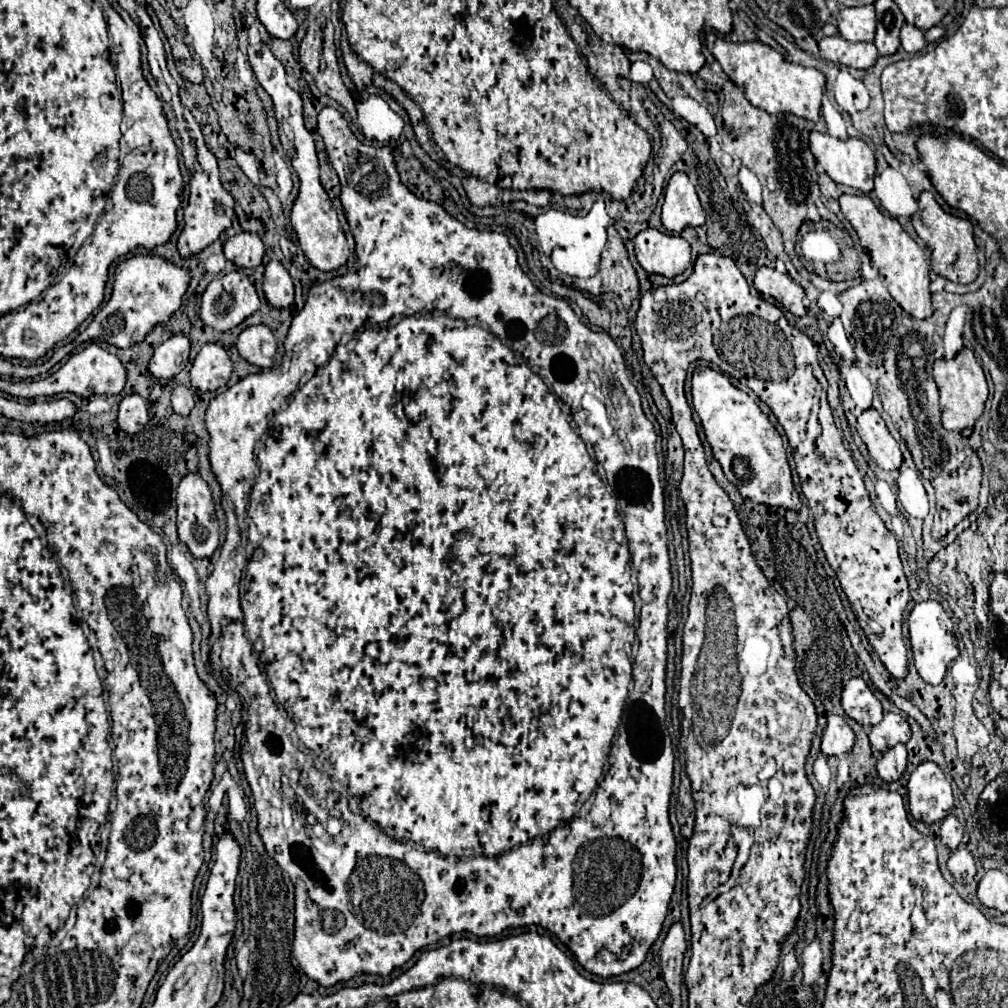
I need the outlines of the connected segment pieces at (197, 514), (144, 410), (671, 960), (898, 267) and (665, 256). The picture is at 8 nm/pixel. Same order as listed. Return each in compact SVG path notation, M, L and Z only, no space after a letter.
M186 473L178 485L178 495L176 495L176 505L178 505L178 537L182 543L188 545L194 557L208 559L218 547L220 541L220 529L218 529L218 519L216 519L216 507L212 499L210 485L200 477L200 473Z
M138 393L126 395L120 401L118 427L126 433L138 433L148 423L148 401Z
M674 923L662 943L660 959L664 981L670 989L672 1001L680 1001L680 983L682 983L682 959L686 952L685 932L682 923Z
M842 195L840 207L844 217L858 233L862 247L868 251L872 259L872 267L878 269L880 279L888 289L888 293L892 295L892 299L910 317L928 319L932 315L932 303L930 303L930 259L926 255L926 249L922 249L894 217L882 213L868 195Z
M646 229L634 237L634 253L648 273L676 277L690 265L690 245L676 235Z

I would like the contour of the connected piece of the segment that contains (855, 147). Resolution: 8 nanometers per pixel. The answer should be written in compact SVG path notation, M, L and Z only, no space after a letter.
M812 131L810 135L810 149L818 161L818 165L826 171L826 175L840 183L840 185L848 185L852 189L858 189L862 193L870 193L874 189L874 175L876 175L876 157L872 153L872 149L862 141L862 139L846 139L840 141L836 137L824 135L824 133L816 133Z

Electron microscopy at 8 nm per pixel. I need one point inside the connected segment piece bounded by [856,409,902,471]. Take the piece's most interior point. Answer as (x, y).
(883, 449)

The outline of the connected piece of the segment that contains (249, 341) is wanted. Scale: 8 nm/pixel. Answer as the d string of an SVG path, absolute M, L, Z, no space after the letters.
M266 325L246 327L236 343L240 355L258 367L272 367L274 353L276 353L276 339Z

